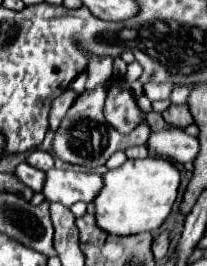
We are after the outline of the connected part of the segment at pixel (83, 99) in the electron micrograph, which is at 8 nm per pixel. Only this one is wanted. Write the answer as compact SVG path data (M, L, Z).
M99 85L95 91L83 93L67 111L65 119L61 121L59 129L55 131L55 139L53 139L53 155L65 163L71 165L81 165L87 169L95 169L107 163L107 159L115 153L115 151L125 151L127 147L133 145L145 145L147 137L149 137L149 127L147 123L141 123L135 131L131 131L129 135L123 135L119 131L115 131L103 117L103 103L105 103L105 85Z

